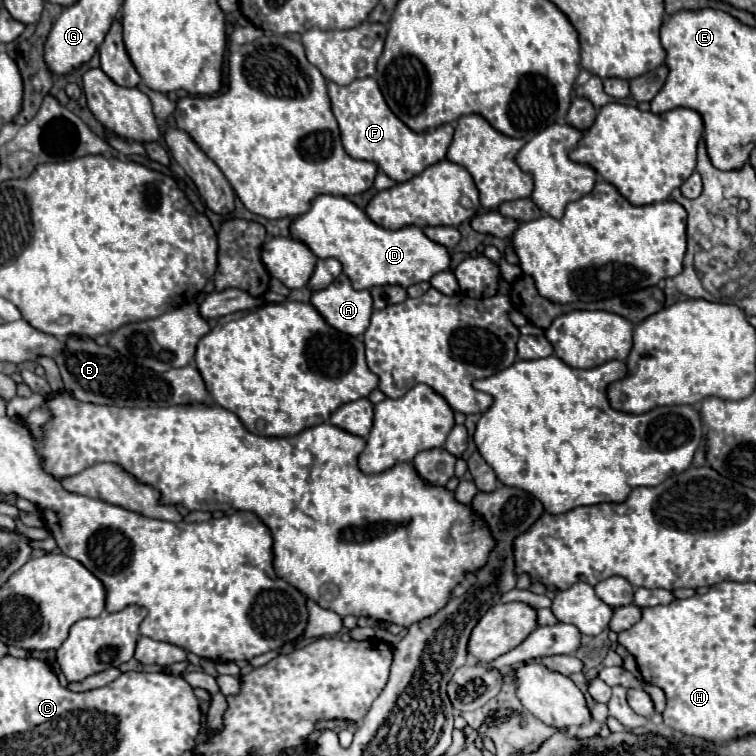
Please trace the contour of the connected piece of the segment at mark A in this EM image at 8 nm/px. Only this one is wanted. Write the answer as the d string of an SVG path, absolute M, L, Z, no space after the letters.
M340 274L328 288L312 292L312 306L348 336L362 336L372 316L372 296L368 290L354 290L348 276Z

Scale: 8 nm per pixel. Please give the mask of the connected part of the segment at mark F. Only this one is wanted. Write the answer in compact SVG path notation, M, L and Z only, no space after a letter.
M360 78L348 86L328 82L328 96L332 100L332 112L340 126L344 150L352 158L374 162L394 182L406 182L412 176L420 174L426 166L432 166L446 158L454 128L450 124L444 124L424 134L412 132L402 120L392 114L374 78Z

